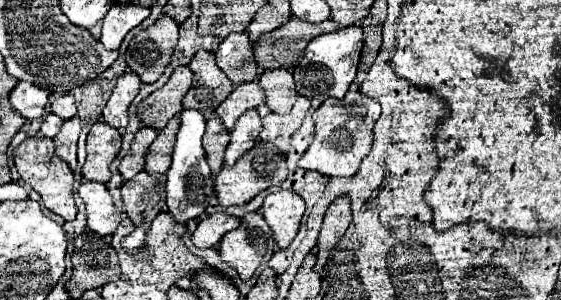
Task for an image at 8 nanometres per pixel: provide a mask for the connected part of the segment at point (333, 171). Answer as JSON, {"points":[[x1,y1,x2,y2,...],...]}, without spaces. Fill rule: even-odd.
{"points":[[349,90,343,100,327,98,313,112,313,122,315,122,313,142,299,158,297,166,307,170,317,170,325,176,353,176,359,168,359,162,371,150,371,130,379,114,381,114,379,102,355,90]]}

